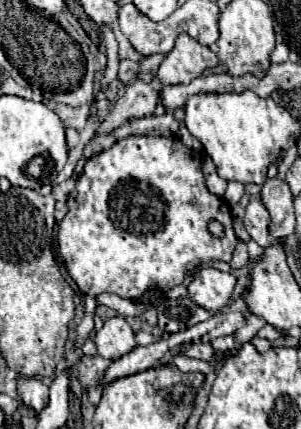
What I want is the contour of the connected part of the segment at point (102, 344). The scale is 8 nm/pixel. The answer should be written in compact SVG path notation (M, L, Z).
M113 316L105 320L103 328L97 332L95 346L97 346L99 356L117 360L119 356L125 356L137 346L135 332L123 316Z

